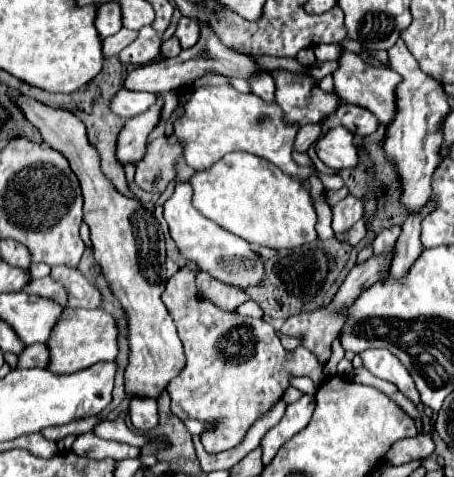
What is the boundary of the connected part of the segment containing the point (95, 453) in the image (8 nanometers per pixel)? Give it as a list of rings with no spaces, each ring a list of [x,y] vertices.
[[[93,431],[79,435],[73,443],[73,451],[77,455],[89,457],[89,459],[107,459],[109,457],[109,459],[117,459],[117,461],[129,459],[129,457],[139,457],[139,453],[141,453],[137,447],[99,439]]]

